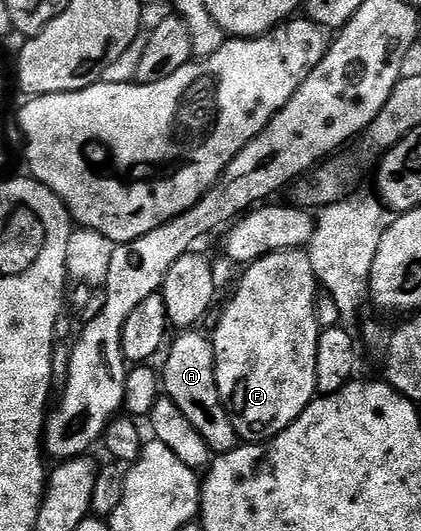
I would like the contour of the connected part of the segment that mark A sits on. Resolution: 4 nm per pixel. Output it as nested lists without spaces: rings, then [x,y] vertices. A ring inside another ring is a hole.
[[[185,329],[180,332],[177,340],[167,347],[169,356],[165,359],[165,375],[163,371],[163,391],[168,399],[179,405],[179,413],[195,425],[199,437],[207,441],[210,452],[214,456],[227,453],[239,446],[237,430],[219,397],[217,388],[217,370],[213,356],[213,340],[201,329]]]

